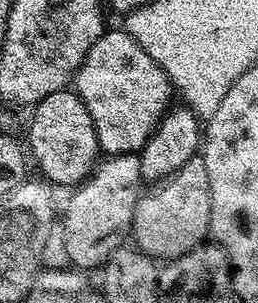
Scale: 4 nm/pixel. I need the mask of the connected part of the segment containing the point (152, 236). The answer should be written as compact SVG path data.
M194 156L175 168L166 178L158 178L138 193L133 209L132 245L154 260L178 258L206 241L210 214L211 196L207 184L207 168L201 157Z

